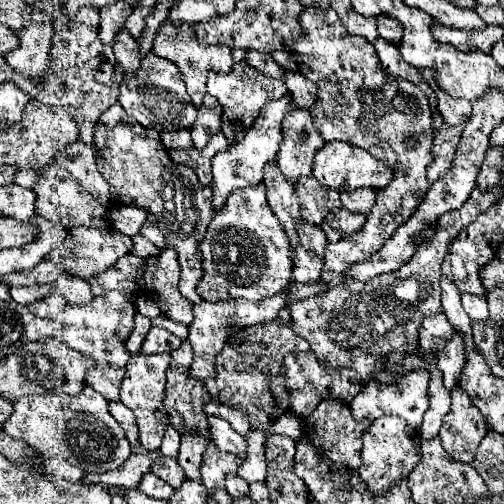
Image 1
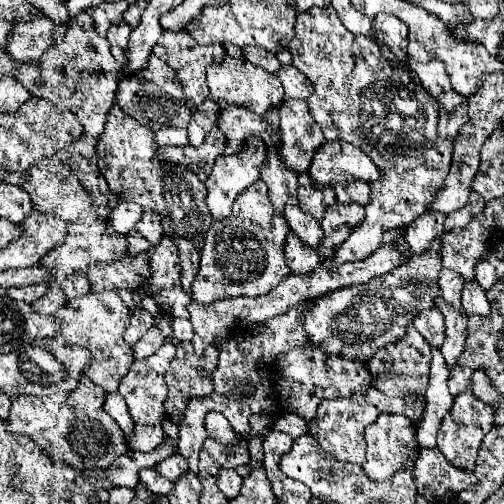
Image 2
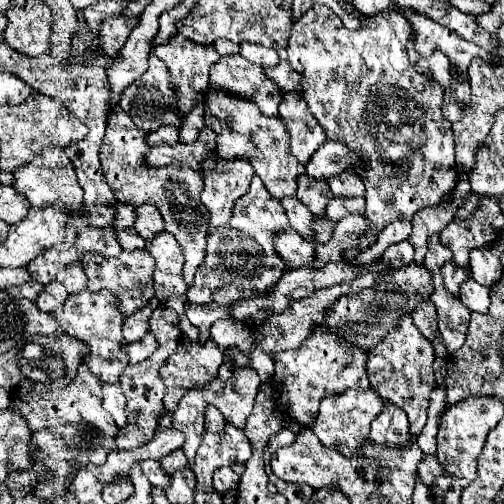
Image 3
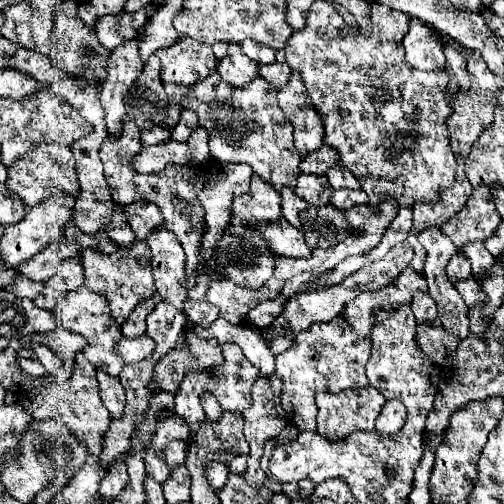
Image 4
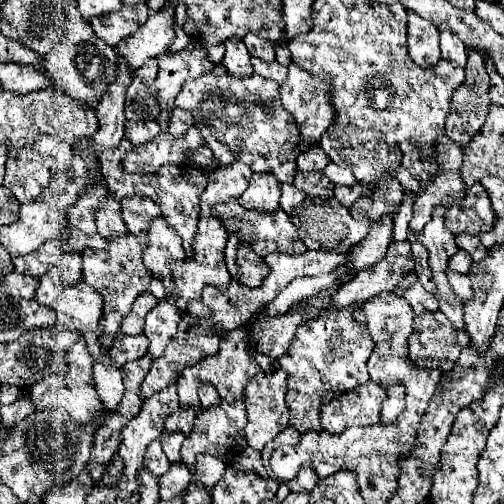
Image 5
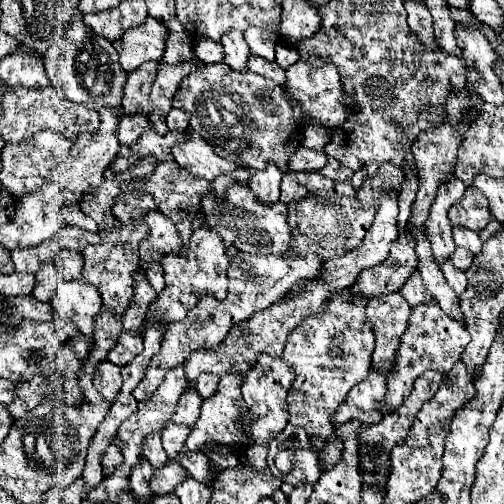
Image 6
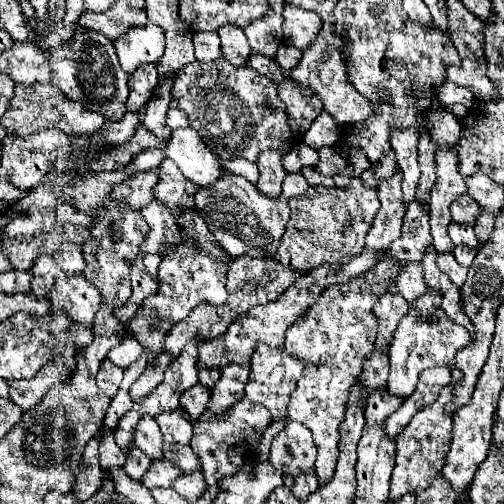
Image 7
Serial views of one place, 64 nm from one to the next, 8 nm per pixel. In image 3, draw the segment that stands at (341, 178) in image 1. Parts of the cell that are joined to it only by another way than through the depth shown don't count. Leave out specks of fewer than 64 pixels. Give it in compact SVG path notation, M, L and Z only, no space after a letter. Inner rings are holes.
M328 140L308 160L304 170L312 178L328 178L340 174L342 170L352 170L352 162L356 162L356 156L352 156L352 152L344 148L344 144Z

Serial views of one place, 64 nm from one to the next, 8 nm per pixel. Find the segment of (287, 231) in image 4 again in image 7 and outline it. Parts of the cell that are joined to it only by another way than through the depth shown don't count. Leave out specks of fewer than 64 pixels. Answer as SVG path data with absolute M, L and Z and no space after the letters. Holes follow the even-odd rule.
M222 170L214 184L204 186L194 194L194 202L196 212L200 212L210 232L216 232L220 244L224 244L232 256L248 254L252 258L268 258L276 254L288 222L288 200L284 200L284 196L262 196L246 178Z

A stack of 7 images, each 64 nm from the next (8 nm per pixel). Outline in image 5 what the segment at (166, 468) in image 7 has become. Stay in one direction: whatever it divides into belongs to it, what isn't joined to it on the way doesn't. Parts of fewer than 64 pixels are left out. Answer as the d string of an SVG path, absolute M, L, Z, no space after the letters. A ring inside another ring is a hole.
M174 462L170 464L170 470L158 478L158 486L160 486L160 498L164 500L172 500L176 496L180 496L180 492L184 492L184 488L190 482L190 472L184 466L184 462Z

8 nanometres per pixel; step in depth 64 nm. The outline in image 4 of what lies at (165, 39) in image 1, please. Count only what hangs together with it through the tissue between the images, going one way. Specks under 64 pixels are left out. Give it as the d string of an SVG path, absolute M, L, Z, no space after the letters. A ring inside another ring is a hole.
M180 38L172 48L164 48L160 52L156 52L156 56L162 62L160 80L162 80L162 86L168 94L168 106L170 106L168 116L164 120L164 126L172 128L176 124L176 116L178 116L178 110L180 110L180 96L184 96L184 92L188 92L192 82L204 80L204 76L216 72L216 58L214 58L210 46L200 44L198 40L192 40L192 38Z

